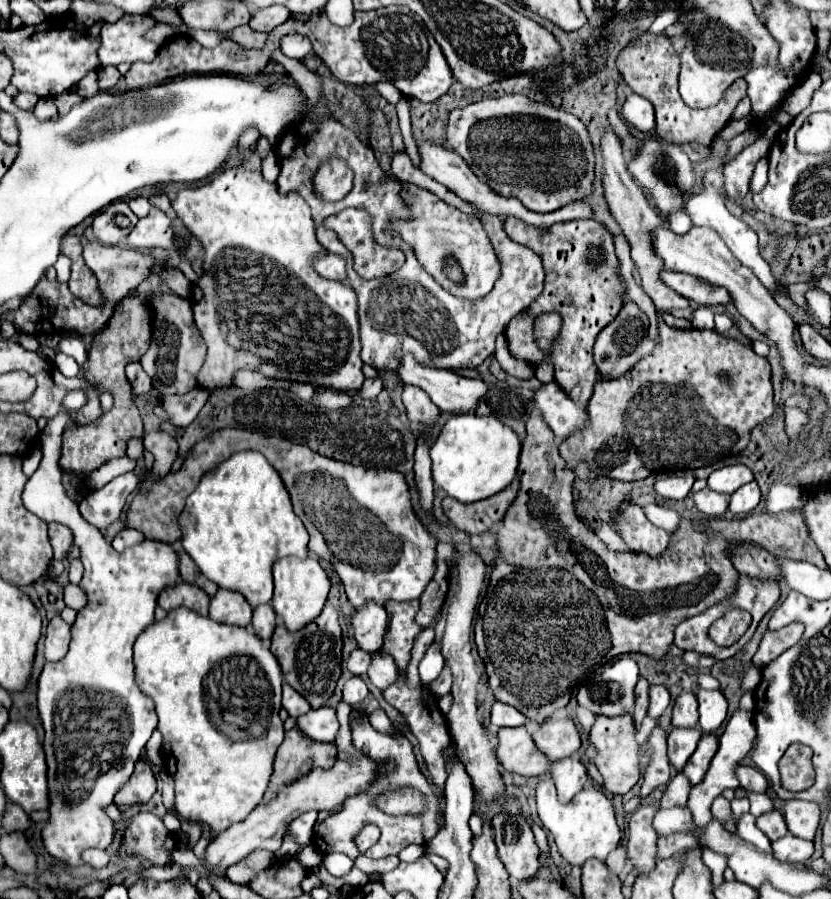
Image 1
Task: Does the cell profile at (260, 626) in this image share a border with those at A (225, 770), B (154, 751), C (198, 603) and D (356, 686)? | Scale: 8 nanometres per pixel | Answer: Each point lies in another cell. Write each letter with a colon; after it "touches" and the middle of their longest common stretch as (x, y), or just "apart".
A: touches (258, 636)
B: apart
C: apart
D: apart

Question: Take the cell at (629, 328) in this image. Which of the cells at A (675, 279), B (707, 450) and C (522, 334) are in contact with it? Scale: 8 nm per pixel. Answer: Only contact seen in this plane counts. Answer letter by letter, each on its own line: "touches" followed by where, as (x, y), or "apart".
A: apart
B: touches (631, 367)
C: touches (598, 334)

